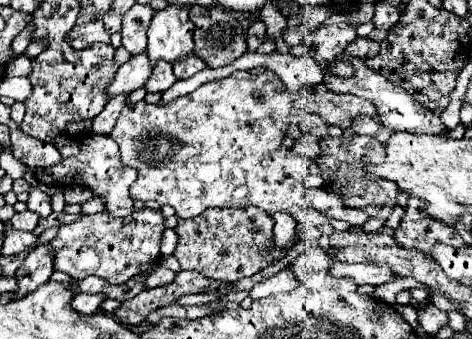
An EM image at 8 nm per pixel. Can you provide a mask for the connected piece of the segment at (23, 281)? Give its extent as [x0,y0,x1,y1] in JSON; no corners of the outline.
[16,244,54,296]

